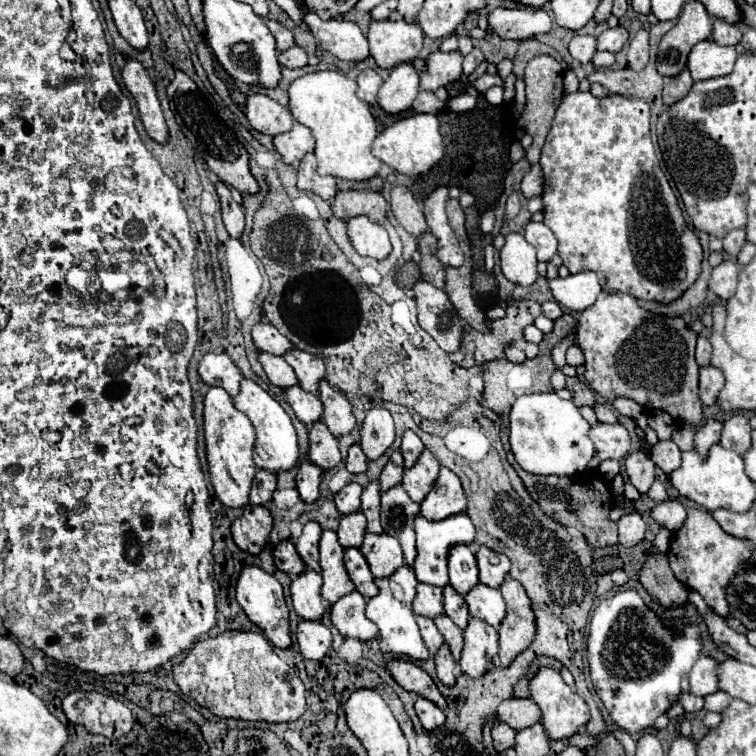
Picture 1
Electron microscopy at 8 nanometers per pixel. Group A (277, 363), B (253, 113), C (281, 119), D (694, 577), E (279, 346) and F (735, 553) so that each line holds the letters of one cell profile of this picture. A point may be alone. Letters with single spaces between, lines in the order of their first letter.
A
B C
D F
E

